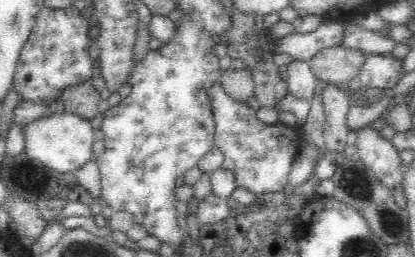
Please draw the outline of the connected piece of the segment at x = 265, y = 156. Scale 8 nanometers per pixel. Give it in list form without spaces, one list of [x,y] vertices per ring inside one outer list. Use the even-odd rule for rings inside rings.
[[[219,82],[208,93],[216,123],[214,145],[224,156],[221,169],[234,174],[237,187],[247,188],[257,196],[271,192],[282,193],[302,143],[297,131],[282,124],[264,124],[247,103],[229,98]]]

